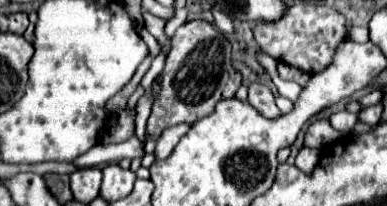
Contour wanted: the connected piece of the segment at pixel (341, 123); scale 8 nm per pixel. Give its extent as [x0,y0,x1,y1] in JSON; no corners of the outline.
[329,110,358,131]

